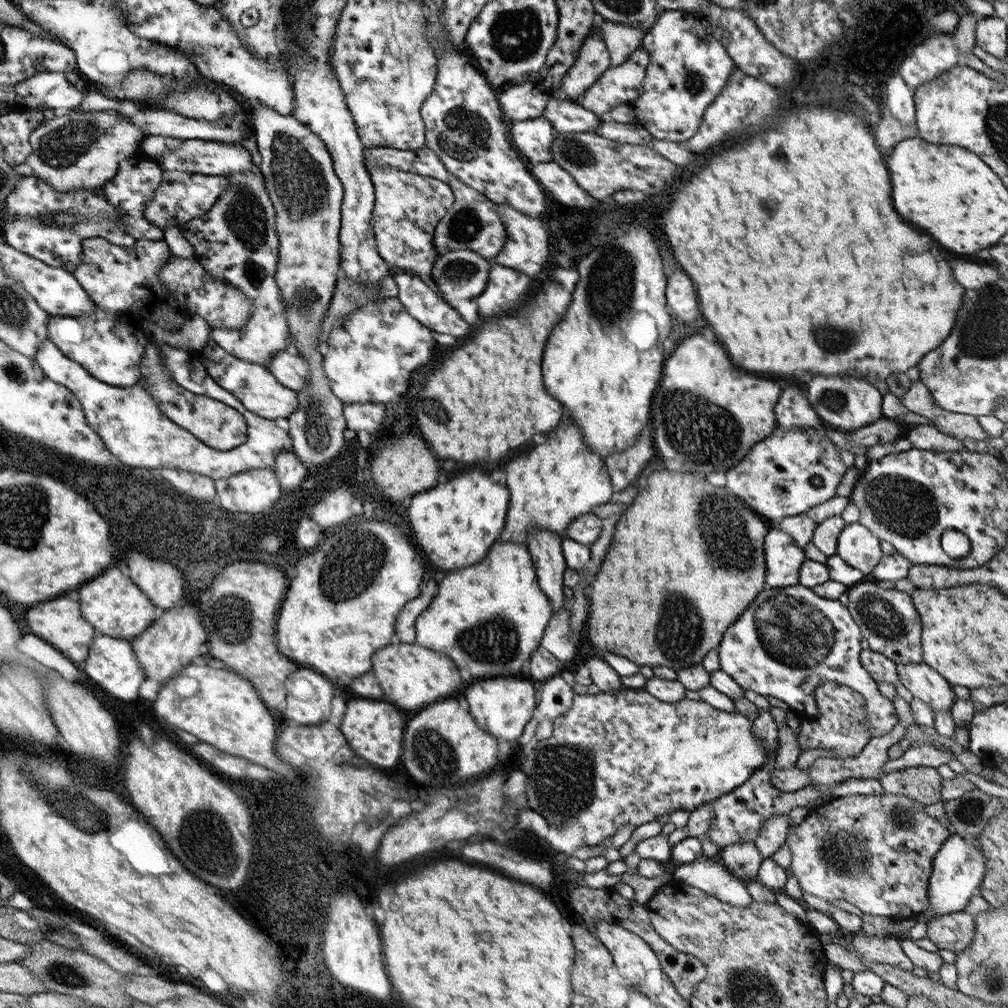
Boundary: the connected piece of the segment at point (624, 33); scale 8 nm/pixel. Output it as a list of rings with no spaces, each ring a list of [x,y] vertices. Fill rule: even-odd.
[[[596,15],[591,29],[600,34],[600,38],[608,50],[612,67],[625,62],[625,59],[630,57],[631,52],[641,46],[641,27],[608,21]]]

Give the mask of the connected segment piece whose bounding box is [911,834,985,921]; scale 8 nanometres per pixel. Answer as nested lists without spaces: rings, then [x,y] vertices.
[[[957,834],[949,835],[933,856],[931,872],[925,888],[928,907],[925,907],[920,913],[913,914],[911,917],[915,921],[919,921],[919,916],[929,916],[930,914],[944,915],[963,911],[969,898],[974,894],[979,894],[978,886],[983,880],[983,874],[985,874],[984,858],[978,846],[966,844],[962,836]]]

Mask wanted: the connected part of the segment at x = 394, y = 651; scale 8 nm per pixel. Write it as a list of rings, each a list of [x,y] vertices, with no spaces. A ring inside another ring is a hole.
[[[415,642],[383,646],[373,652],[371,664],[373,674],[387,700],[391,700],[397,708],[403,710],[421,710],[432,702],[447,698],[447,692],[459,692],[466,684],[459,677],[459,668],[447,656],[437,654]]]

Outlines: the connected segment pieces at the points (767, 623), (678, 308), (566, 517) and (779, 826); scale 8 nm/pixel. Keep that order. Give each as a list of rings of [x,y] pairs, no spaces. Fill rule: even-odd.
[[[800,585],[787,588],[765,587],[725,630],[717,645],[719,669],[742,689],[764,697],[778,698],[794,712],[805,712],[809,718],[814,718],[818,713],[812,697],[817,686],[826,680],[848,686],[864,698],[868,738],[880,737],[889,733],[898,720],[892,702],[877,691],[876,682],[861,667],[861,638],[859,628],[838,600],[819,598],[809,588]]]
[[[673,270],[671,274],[666,272],[664,295],[666,305],[671,308],[673,315],[689,322],[699,318],[693,284],[681,270]]]
[[[561,420],[547,434],[545,444],[535,444],[517,458],[511,458],[504,470],[508,507],[499,539],[522,544],[525,548],[526,536],[531,529],[547,529],[566,537],[566,526],[573,518],[607,502],[611,494],[604,459],[591,450],[573,420]]]
[[[773,814],[762,822],[757,836],[752,842],[763,859],[769,859],[786,840],[789,828],[787,822],[789,822],[787,814]]]

